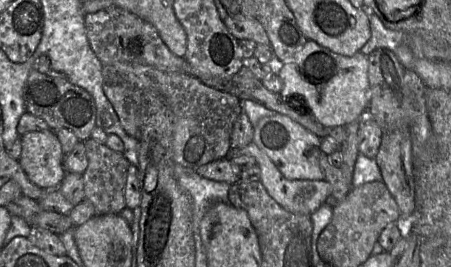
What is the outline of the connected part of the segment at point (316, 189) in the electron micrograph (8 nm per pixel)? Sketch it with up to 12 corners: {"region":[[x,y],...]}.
{"region":[[252,142],[231,148],[249,155],[260,182],[285,210],[311,216],[331,196],[326,180],[288,180]]}

